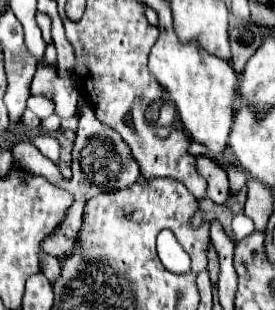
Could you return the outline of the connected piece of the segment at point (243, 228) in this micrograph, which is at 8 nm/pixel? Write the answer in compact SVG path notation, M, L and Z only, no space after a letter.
M237 214L233 216L233 224L231 224L231 230L233 230L233 240L235 242L241 242L243 238L247 238L249 234L253 234L253 220L247 218L245 214Z

